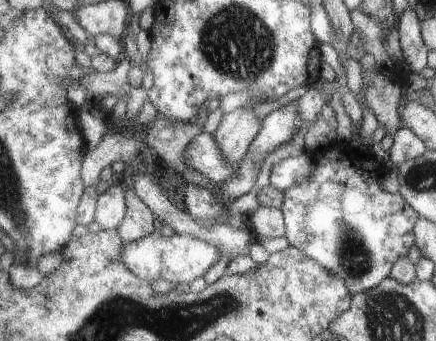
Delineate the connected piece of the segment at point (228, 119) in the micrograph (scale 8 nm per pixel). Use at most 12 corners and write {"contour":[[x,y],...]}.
{"contour":[[252,108],[222,116],[213,134],[228,163],[245,159],[262,129]]}

